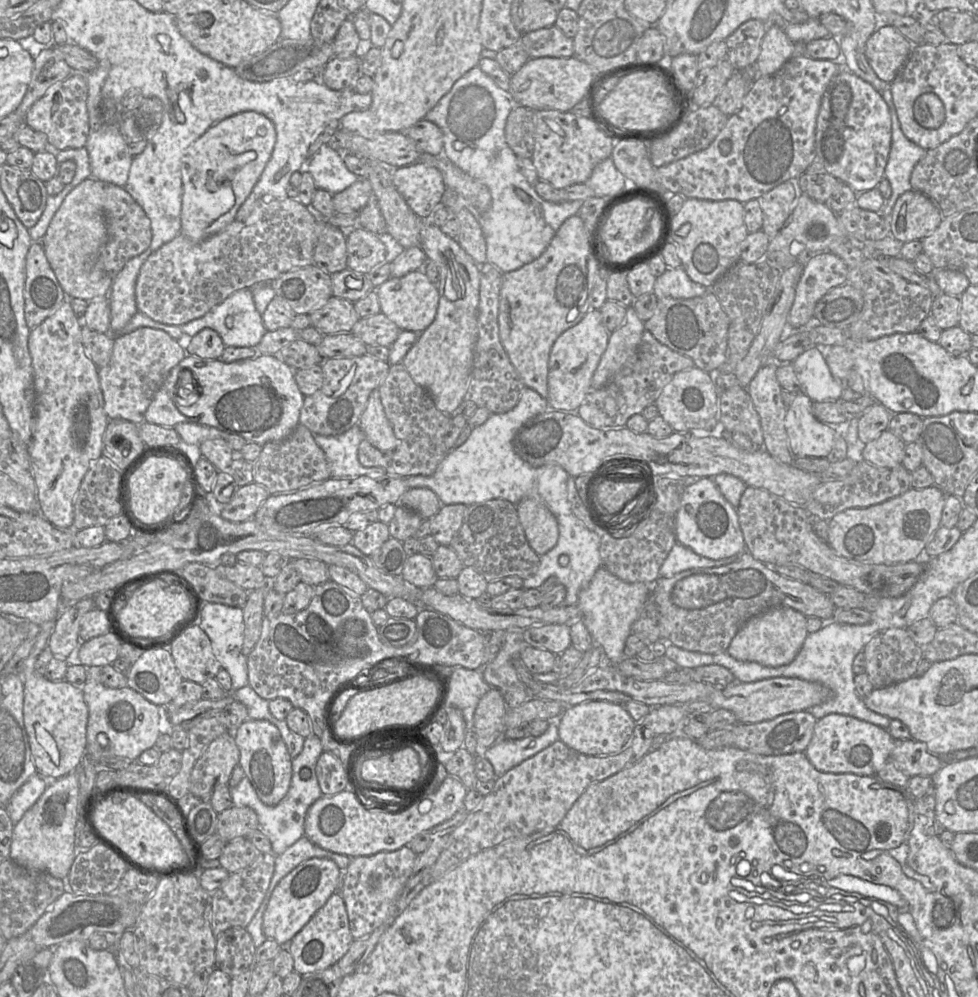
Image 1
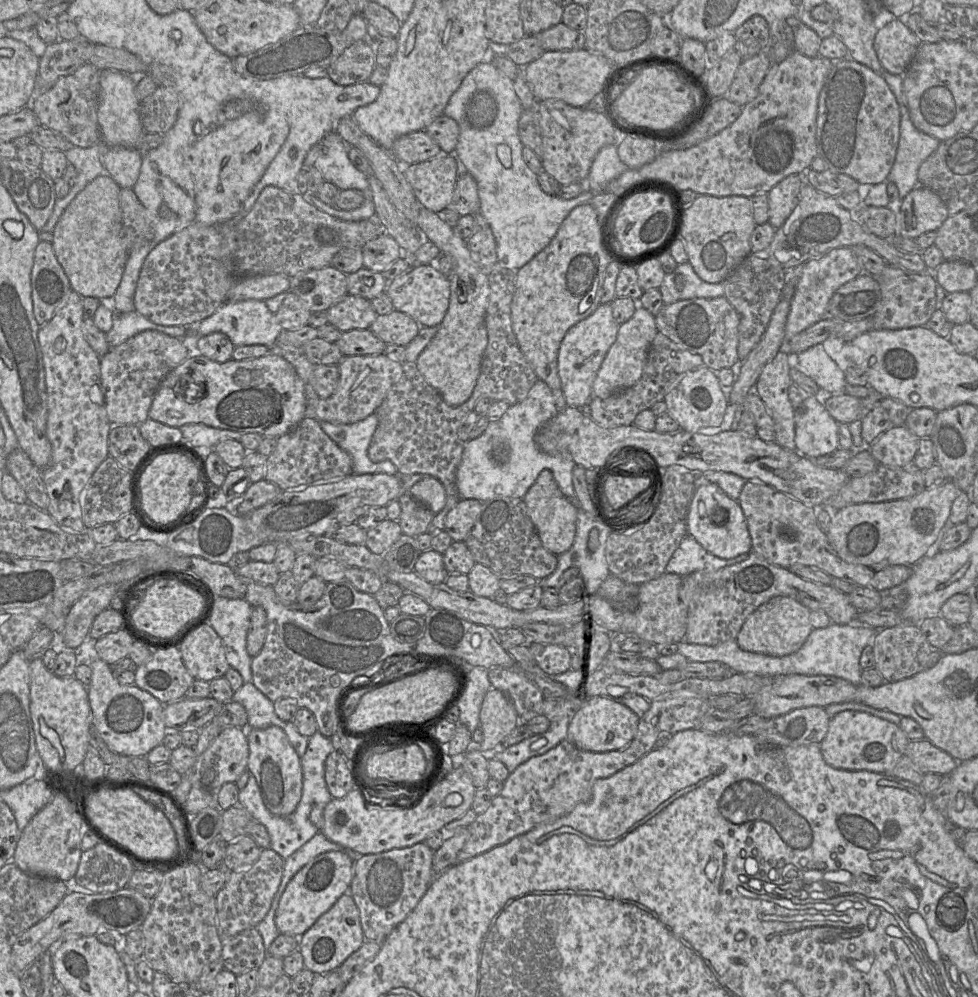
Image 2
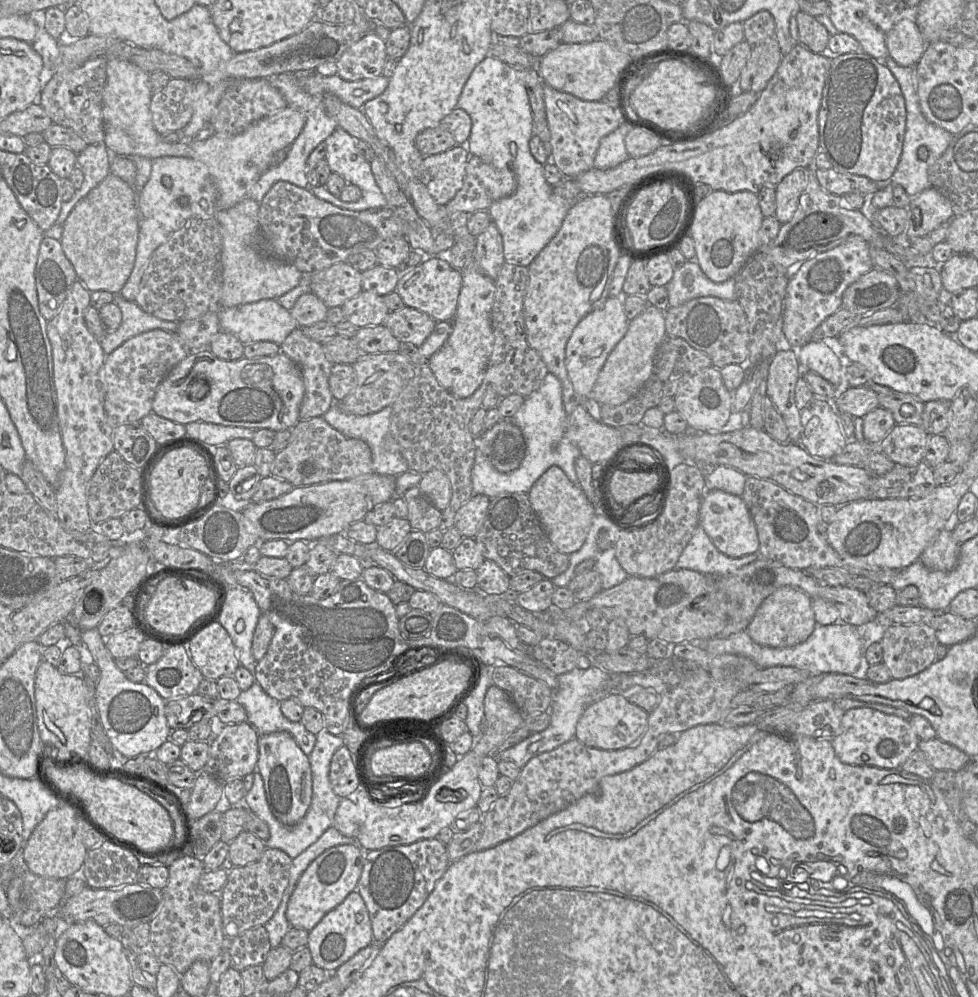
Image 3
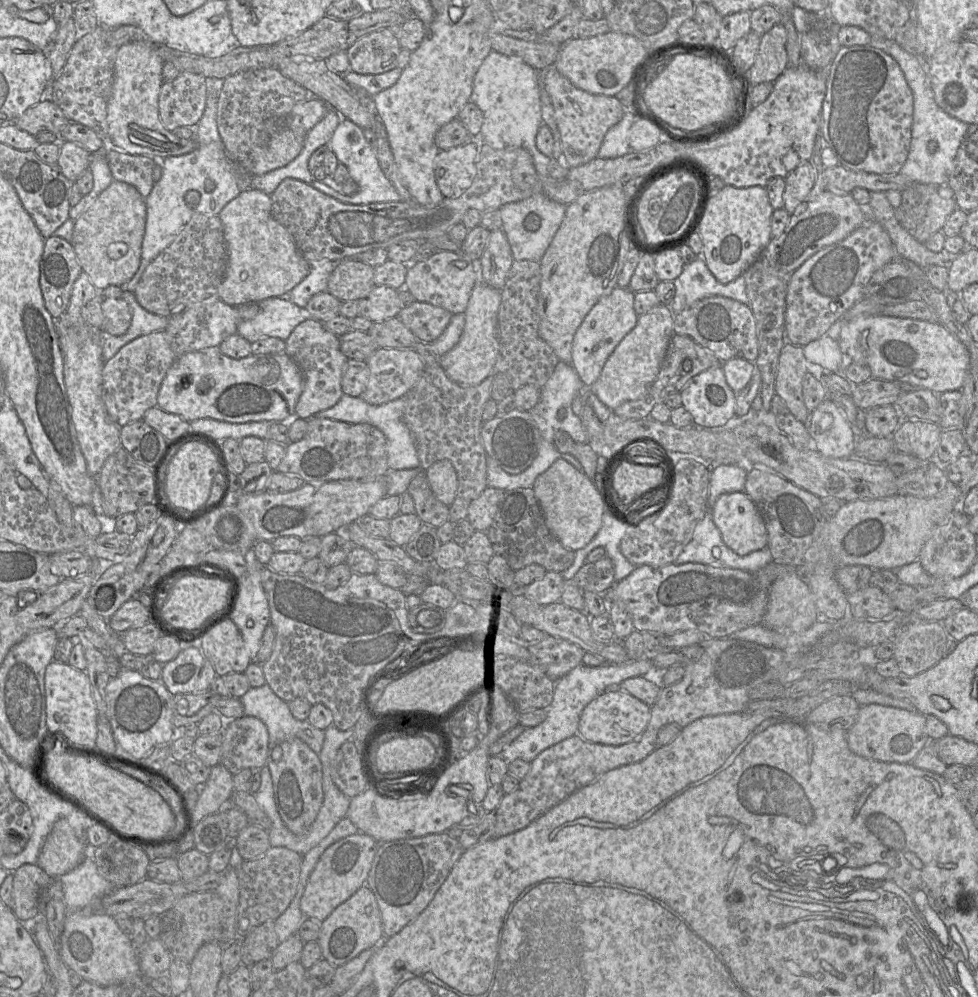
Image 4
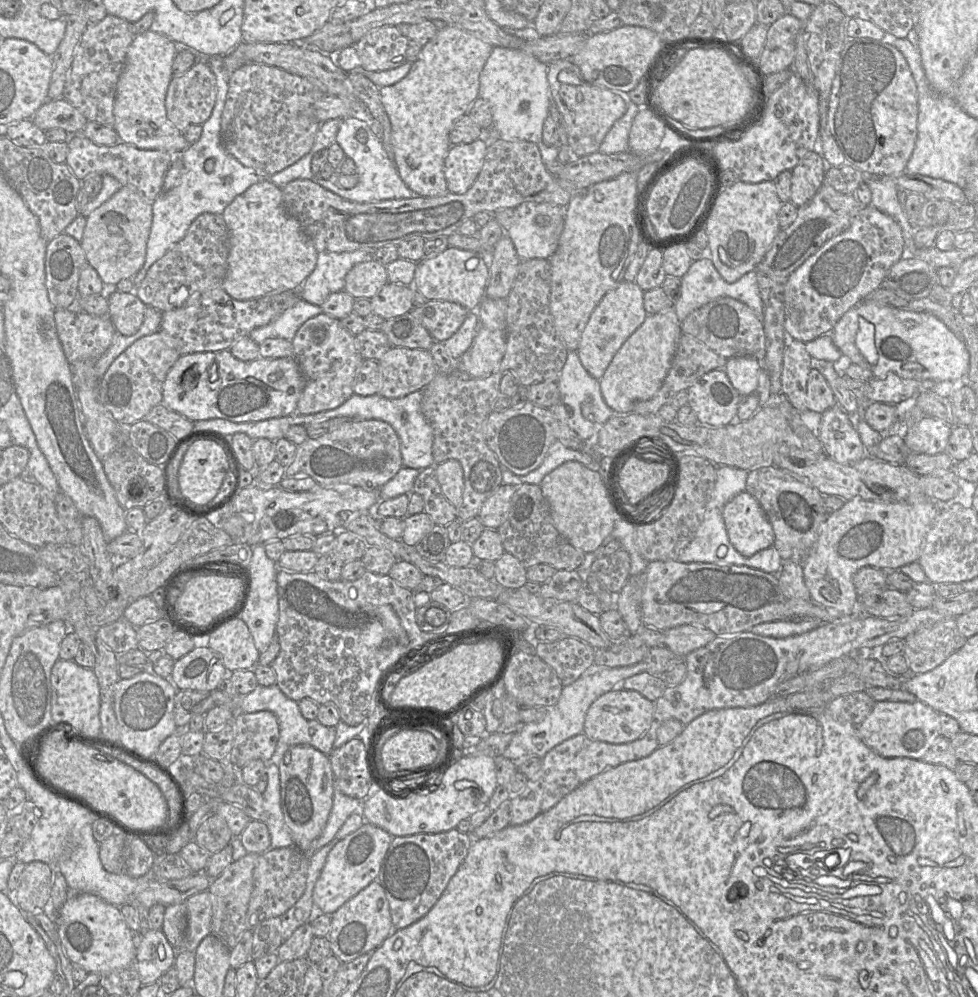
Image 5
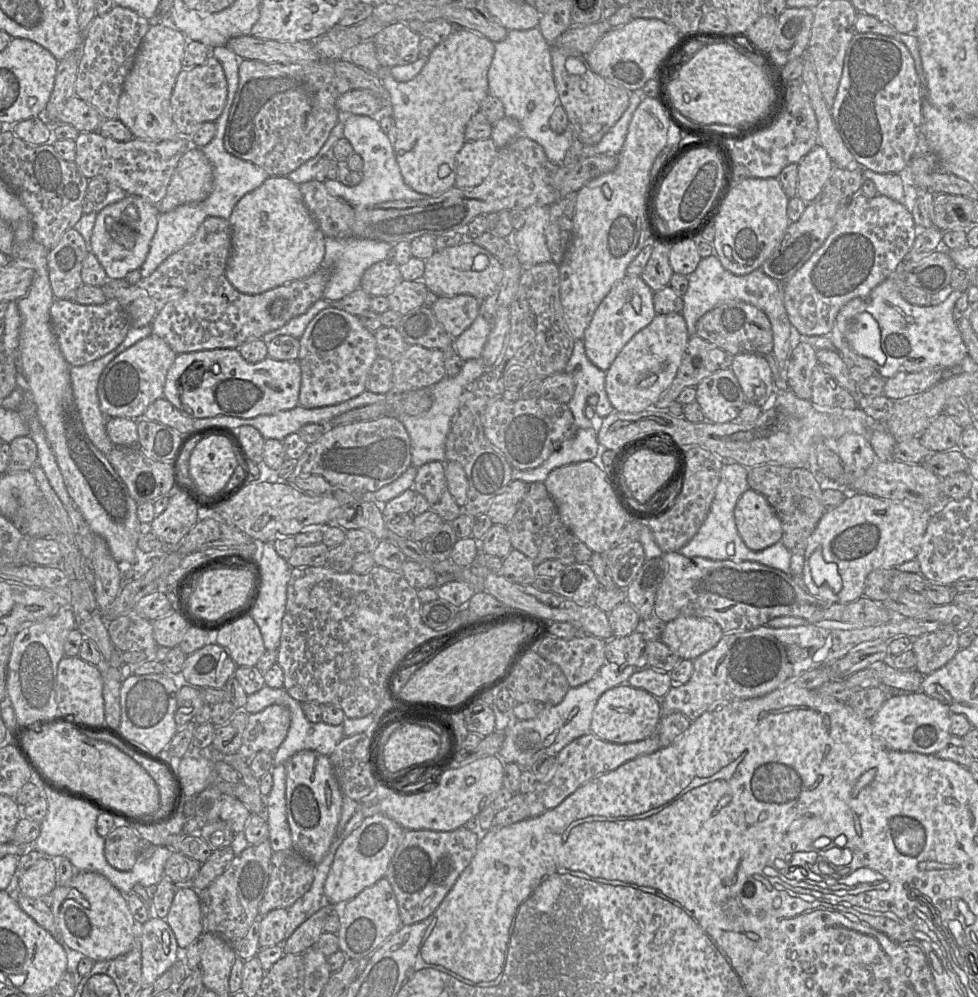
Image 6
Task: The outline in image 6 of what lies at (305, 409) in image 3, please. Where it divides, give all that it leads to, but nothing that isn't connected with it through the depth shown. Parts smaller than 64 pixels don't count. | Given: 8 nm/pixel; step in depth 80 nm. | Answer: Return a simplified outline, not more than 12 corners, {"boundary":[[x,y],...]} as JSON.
{"boundary":[[328,307],[299,340],[301,407],[366,390],[379,355],[358,316]]}

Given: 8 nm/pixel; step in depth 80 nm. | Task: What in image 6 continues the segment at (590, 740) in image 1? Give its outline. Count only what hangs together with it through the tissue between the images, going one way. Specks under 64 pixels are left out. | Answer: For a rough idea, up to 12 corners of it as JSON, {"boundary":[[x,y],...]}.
{"boundary":[[622,683],[605,691],[590,732],[612,743],[658,730],[660,700]]}

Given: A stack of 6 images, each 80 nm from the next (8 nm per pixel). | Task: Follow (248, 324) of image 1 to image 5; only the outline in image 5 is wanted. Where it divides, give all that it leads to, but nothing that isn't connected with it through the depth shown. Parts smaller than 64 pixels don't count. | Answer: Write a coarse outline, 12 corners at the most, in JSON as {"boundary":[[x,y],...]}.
{"boundary":[[299,300],[248,337],[292,341],[320,306]]}

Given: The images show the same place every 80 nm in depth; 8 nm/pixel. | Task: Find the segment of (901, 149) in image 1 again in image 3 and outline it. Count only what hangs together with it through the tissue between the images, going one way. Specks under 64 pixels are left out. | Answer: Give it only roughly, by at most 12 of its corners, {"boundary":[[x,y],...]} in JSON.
{"boundary":[[883,58],[906,104],[902,153],[891,177],[909,196],[931,188],[928,169],[953,134],[929,122],[915,66]]}

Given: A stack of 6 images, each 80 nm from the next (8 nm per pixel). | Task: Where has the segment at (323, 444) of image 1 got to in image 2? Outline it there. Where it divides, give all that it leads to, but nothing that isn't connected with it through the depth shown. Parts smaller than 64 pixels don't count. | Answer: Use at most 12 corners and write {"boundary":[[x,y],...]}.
{"boundary":[[377,414],[353,424],[321,422],[351,456],[353,474],[398,475],[391,461],[374,463],[368,447]]}

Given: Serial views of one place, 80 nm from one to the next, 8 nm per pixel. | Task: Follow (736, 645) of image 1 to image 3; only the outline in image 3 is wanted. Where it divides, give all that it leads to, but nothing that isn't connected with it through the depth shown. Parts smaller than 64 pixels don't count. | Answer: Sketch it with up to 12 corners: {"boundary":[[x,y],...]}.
{"boundary":[[784,586],[746,631],[773,648],[804,642],[816,627],[811,598]]}

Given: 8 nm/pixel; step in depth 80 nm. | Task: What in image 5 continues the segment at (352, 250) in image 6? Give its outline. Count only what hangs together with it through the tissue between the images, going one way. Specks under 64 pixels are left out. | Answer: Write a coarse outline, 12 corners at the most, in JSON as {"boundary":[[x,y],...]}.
{"boundary":[[373,251],[319,253],[313,272],[295,291],[321,306],[344,290],[356,264]]}

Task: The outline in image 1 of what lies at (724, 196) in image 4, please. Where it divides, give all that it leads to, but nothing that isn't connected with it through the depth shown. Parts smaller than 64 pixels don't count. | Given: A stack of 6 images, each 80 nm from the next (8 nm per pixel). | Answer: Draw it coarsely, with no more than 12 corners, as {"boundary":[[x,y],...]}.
{"boundary":[[687,199],[666,217],[689,278],[705,287],[740,261],[744,204]]}

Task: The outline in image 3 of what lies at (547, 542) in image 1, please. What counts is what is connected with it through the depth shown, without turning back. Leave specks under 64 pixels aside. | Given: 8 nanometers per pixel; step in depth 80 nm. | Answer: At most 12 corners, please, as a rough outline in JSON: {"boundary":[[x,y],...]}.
{"boundary":[[549,467],[528,498],[549,540],[569,555],[596,514],[578,484]]}

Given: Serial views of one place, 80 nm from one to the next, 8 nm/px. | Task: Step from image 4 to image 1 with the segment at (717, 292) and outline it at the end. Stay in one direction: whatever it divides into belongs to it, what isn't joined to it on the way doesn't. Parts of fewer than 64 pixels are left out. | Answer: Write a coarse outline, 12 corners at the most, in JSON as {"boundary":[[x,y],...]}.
{"boundary":[[683,267],[667,268],[655,280],[653,293],[689,299],[708,288],[692,281]]}

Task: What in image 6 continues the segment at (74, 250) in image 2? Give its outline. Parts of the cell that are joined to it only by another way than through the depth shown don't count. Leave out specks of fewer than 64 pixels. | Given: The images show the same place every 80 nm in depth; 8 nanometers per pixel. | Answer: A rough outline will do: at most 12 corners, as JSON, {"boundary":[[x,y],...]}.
{"boundary":[[132,194],[97,213],[89,250],[110,279],[142,266],[156,204]]}

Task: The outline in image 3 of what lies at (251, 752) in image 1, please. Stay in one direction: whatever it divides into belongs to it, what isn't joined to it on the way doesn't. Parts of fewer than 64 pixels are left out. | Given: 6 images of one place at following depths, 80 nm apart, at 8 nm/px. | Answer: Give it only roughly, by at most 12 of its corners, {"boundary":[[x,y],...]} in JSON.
{"boundary":[[287,732],[260,735],[256,771],[271,812],[306,815],[308,756]]}

